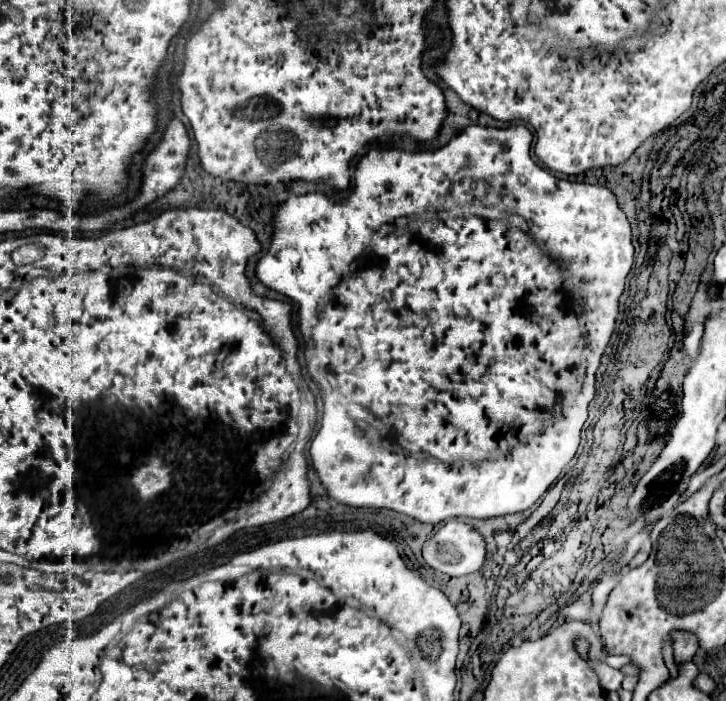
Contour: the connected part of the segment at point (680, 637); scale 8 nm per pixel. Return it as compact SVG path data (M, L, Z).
M673 630L671 640L673 640L673 648L675 648L675 660L691 660L699 648L697 636L691 632Z

